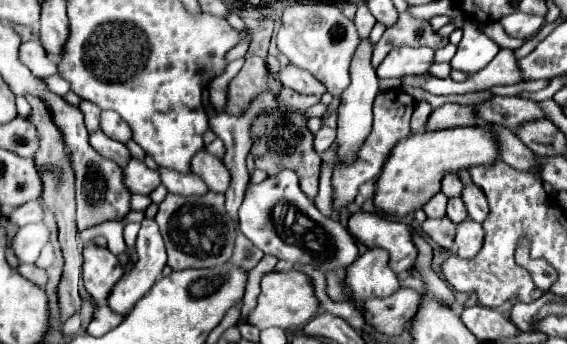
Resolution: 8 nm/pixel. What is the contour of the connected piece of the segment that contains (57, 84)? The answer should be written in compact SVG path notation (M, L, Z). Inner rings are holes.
M59 73L42 80L45 82L45 84L47 84L49 90L60 96L64 96L70 91L69 83Z

